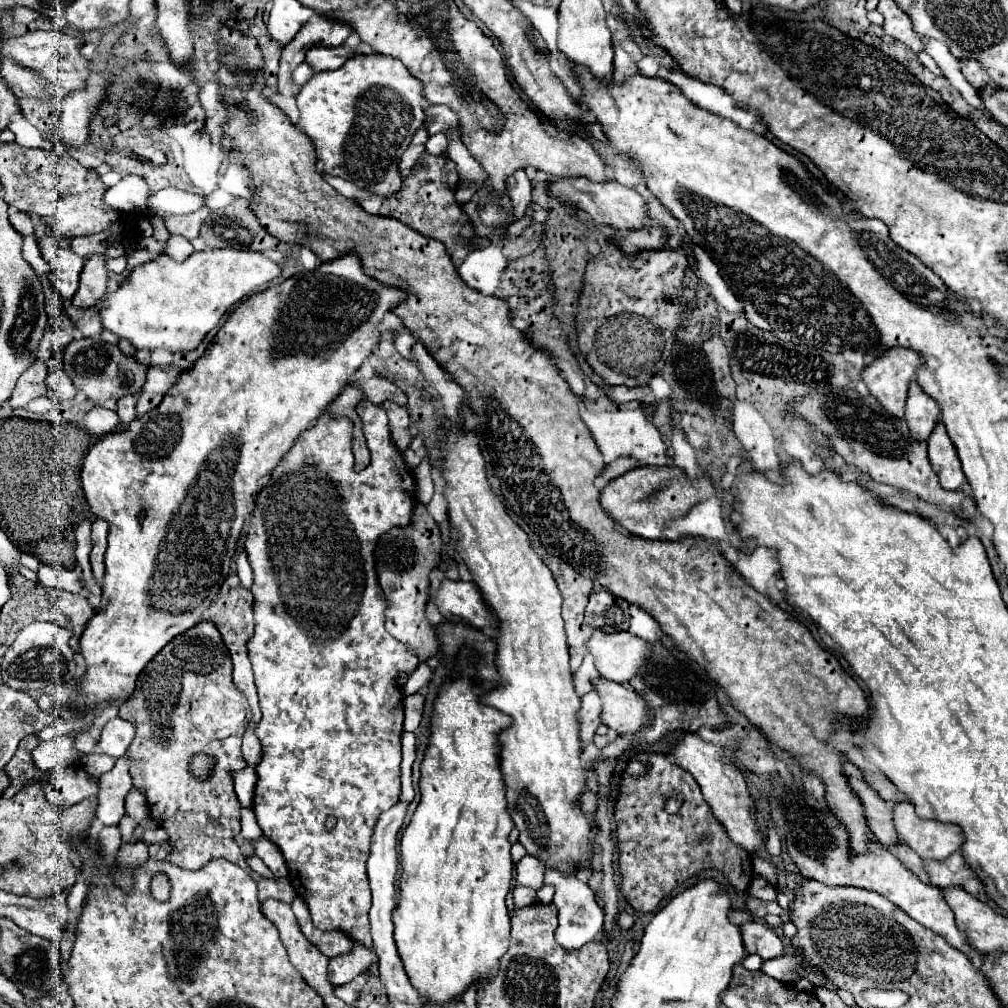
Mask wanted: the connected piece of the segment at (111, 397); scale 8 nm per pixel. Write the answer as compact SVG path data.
M76 339L64 351L64 371L74 381L76 389L84 391L88 399L106 409L116 409L116 401L124 395L134 395L146 381L146 365L140 365L134 357L122 355L118 345L104 343L100 339Z

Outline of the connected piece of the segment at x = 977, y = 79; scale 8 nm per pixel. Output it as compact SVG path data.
M962 59L960 61L960 69L964 73L964 77L972 83L972 87L982 87L986 83L990 83L990 77L982 71L980 63L974 59Z

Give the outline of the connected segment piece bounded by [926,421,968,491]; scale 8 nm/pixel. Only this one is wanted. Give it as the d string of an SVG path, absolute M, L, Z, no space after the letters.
M942 421L936 425L934 433L928 437L926 443L928 443L928 457L932 463L932 469L940 479L940 485L948 491L962 491L968 485L968 481L964 477L960 459L956 455L956 449Z

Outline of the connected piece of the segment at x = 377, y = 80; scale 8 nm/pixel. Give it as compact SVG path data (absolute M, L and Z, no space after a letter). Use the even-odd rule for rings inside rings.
M358 55L348 59L340 69L320 71L302 87L296 95L300 109L298 127L314 141L316 155L324 163L324 171L356 185L380 193L386 197L390 191L400 189L400 171L398 171L398 149L406 151L414 133L424 123L424 91L422 83L406 71L402 63L386 55Z

